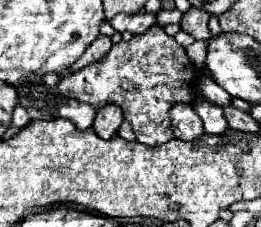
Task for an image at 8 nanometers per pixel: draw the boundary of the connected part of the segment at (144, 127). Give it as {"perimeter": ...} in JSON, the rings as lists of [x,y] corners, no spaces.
{"perimeter":[[[152,25],[146,33],[112,45],[104,59],[62,77],[58,91],[62,97],[94,105],[94,109],[110,103],[118,105],[124,111],[124,119],[132,125],[136,141],[156,147],[174,137],[170,109],[176,103],[192,103],[196,79],[196,67],[188,59],[184,47],[180,47],[174,37],[166,35],[160,25]]]}

